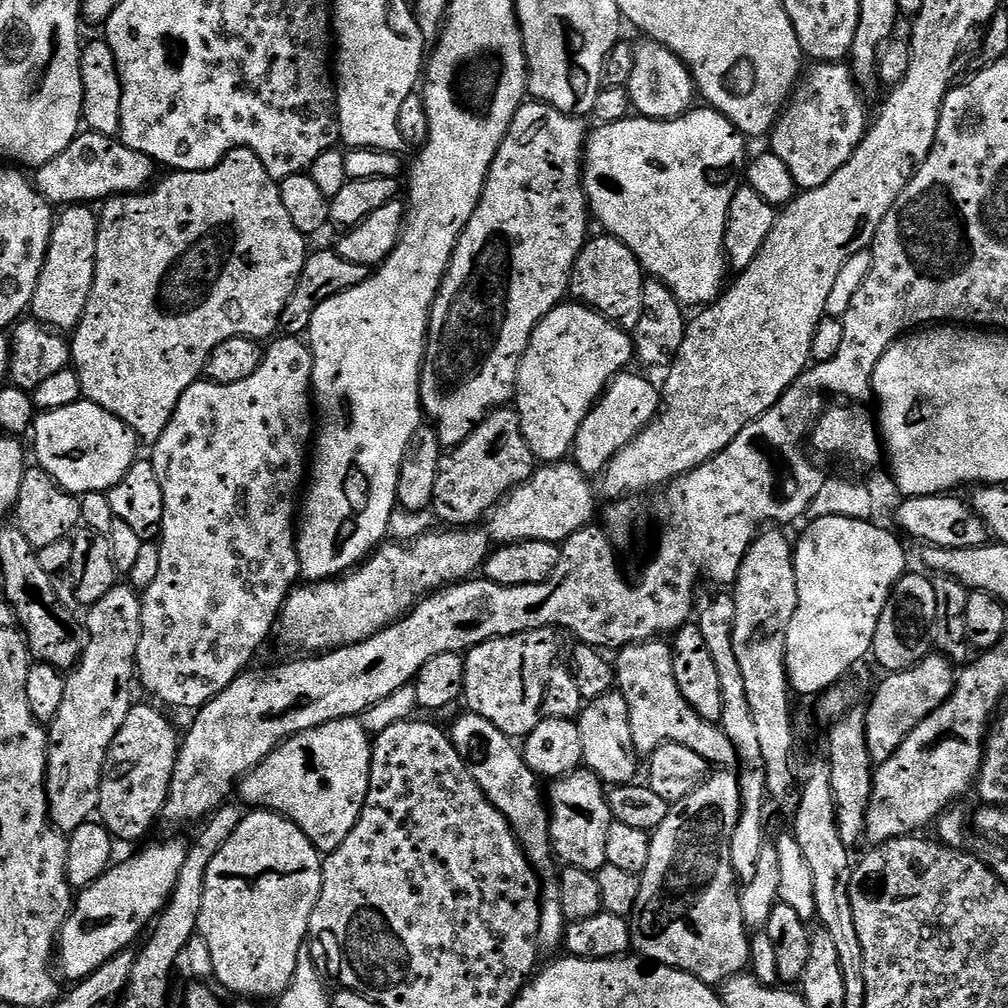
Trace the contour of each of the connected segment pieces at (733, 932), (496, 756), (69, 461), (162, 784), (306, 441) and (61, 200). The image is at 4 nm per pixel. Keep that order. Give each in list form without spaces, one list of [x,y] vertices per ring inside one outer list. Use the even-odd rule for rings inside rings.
[[[713,771],[691,794],[671,805],[666,818],[651,833],[650,862],[646,862],[646,870],[639,873],[638,902],[630,917],[632,947],[645,961],[677,968],[679,972],[689,972],[702,983],[713,986],[722,985],[749,967],[750,929],[744,925],[741,889],[734,866],[730,866],[733,822],[740,817],[740,781],[728,772],[731,771]],[[723,824],[722,832],[717,834],[716,840],[712,840],[712,830]]]
[[[465,711],[457,715],[451,721],[450,735],[452,745],[464,759],[468,773],[482,794],[486,794],[488,801],[508,819],[520,849],[528,855],[528,860],[537,873],[547,878],[552,872],[552,860],[554,861],[552,831],[548,829],[550,808],[542,788],[540,792],[541,781],[524,761],[523,751],[517,745],[516,748],[512,745],[515,744],[513,737],[502,734],[494,722],[482,718],[477,712]]]
[[[81,398],[62,410],[40,412],[34,421],[35,463],[73,494],[106,492],[118,486],[138,459],[135,434],[114,414]]]
[[[133,703],[130,714],[122,730],[114,738],[108,751],[108,760],[104,763],[102,786],[100,787],[99,819],[117,841],[140,840],[161,819],[164,804],[168,801],[170,782],[174,774],[176,758],[180,751],[181,737],[176,736],[176,728],[159,712],[159,707],[151,708],[148,704]]]
[[[276,338],[267,345],[266,351],[263,353],[258,370],[254,374],[250,374],[250,378],[245,380],[233,380],[231,382],[217,382],[212,378],[201,378],[195,384],[189,386],[186,394],[182,394],[182,398],[178,402],[178,406],[174,410],[174,414],[170,418],[170,422],[166,426],[166,430],[162,434],[162,438],[158,438],[156,444],[151,445],[150,459],[154,466],[154,474],[158,474],[158,486],[162,486],[162,502],[164,509],[162,510],[162,522],[160,523],[160,530],[158,533],[158,543],[160,545],[161,554],[161,569],[158,570],[158,575],[155,576],[154,582],[142,592],[142,599],[140,605],[142,606],[142,638],[138,642],[138,654],[136,655],[136,670],[138,673],[139,683],[144,683],[144,688],[152,696],[157,696],[161,700],[161,705],[169,704],[172,708],[192,708],[191,710],[198,710],[206,702],[210,702],[221,692],[226,690],[226,686],[230,686],[230,682],[234,682],[234,678],[238,678],[241,672],[249,667],[248,664],[256,656],[256,651],[263,646],[268,640],[268,635],[273,635],[274,629],[277,627],[280,619],[280,612],[284,608],[284,604],[288,600],[288,593],[293,588],[297,587],[298,581],[301,579],[300,574],[300,559],[296,553],[296,537],[298,535],[298,497],[302,492],[302,485],[306,480],[306,461],[310,456],[310,445],[314,440],[314,420],[308,417],[308,404],[304,400],[296,400],[292,404],[292,388],[296,392],[300,392],[306,388],[306,384],[300,381],[300,376],[296,372],[292,372],[292,344],[293,341],[288,338]]]
[[[84,130],[58,158],[35,169],[34,187],[53,206],[88,206],[93,203],[91,200],[103,202],[121,194],[145,191],[153,179],[152,168],[153,161],[141,152],[130,150],[113,137]]]

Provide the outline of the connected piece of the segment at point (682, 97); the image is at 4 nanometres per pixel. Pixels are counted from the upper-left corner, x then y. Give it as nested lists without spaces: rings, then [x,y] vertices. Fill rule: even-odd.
[[[644,38],[641,41],[636,44],[634,70],[630,70],[630,82],[626,85],[633,109],[649,120],[676,120],[686,115],[693,107],[692,99],[698,96],[688,67],[657,40]]]

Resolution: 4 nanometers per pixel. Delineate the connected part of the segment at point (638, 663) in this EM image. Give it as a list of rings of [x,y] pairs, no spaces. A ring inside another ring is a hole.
[[[657,638],[644,644],[626,645],[619,649],[617,656],[620,657],[614,660],[614,684],[626,698],[626,706],[630,710],[630,734],[637,753],[647,758],[663,744],[685,744],[694,750],[694,754],[702,754],[709,765],[735,765],[736,751],[723,728],[719,723],[699,716],[694,706],[682,698],[682,690],[678,690],[678,682],[674,678],[672,650],[671,643]]]

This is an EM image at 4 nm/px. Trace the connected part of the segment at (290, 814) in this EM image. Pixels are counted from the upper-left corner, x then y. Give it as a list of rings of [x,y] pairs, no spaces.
[[[356,718],[331,720],[322,726],[314,726],[278,745],[256,769],[239,781],[239,799],[245,805],[252,804],[248,806],[253,809],[277,812],[290,822],[294,822],[294,826],[298,826],[302,834],[306,834],[306,838],[315,846],[317,852],[327,854],[338,850],[338,846],[346,842],[346,834],[354,830],[364,809],[370,786],[373,743],[373,737]]]

